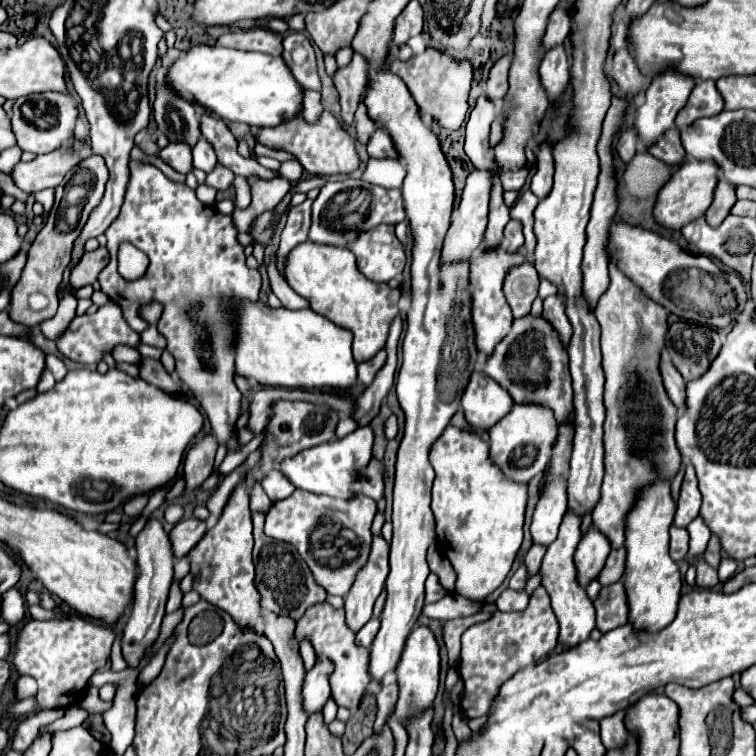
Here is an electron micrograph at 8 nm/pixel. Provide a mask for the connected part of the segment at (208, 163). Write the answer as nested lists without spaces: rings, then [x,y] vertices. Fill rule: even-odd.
[[[204,138],[194,146],[192,154],[194,154],[194,168],[198,168],[198,170],[202,170],[206,174],[214,170],[216,154],[214,154],[214,148]]]

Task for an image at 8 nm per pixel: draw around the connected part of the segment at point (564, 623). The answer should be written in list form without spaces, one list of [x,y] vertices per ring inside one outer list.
[[[572,510],[564,514],[558,538],[548,546],[548,552],[538,572],[542,576],[540,584],[546,588],[546,592],[552,598],[552,610],[560,622],[560,644],[564,644],[564,648],[570,648],[570,646],[576,646],[578,642],[588,640],[590,632],[594,630],[594,606],[592,606],[592,600],[586,596],[586,590],[578,584],[576,564],[574,564],[574,552],[582,538],[580,524],[582,524],[582,518]]]

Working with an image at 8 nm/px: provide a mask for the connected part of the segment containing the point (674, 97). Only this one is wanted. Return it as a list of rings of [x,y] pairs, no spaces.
[[[666,70],[666,74],[652,78],[650,88],[646,90],[646,102],[638,108],[638,116],[634,120],[634,130],[638,134],[638,140],[642,142],[642,146],[646,150],[654,142],[658,142],[668,128],[674,126],[674,118],[684,108],[684,104],[688,100],[688,94],[692,92],[692,88],[694,88],[694,80],[684,78],[676,70]]]

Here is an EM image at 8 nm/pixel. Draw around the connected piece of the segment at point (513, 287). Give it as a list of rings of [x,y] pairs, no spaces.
[[[524,262],[522,266],[508,272],[508,278],[504,282],[504,294],[514,318],[524,318],[530,314],[532,302],[538,296],[538,284],[540,278],[532,264]]]

